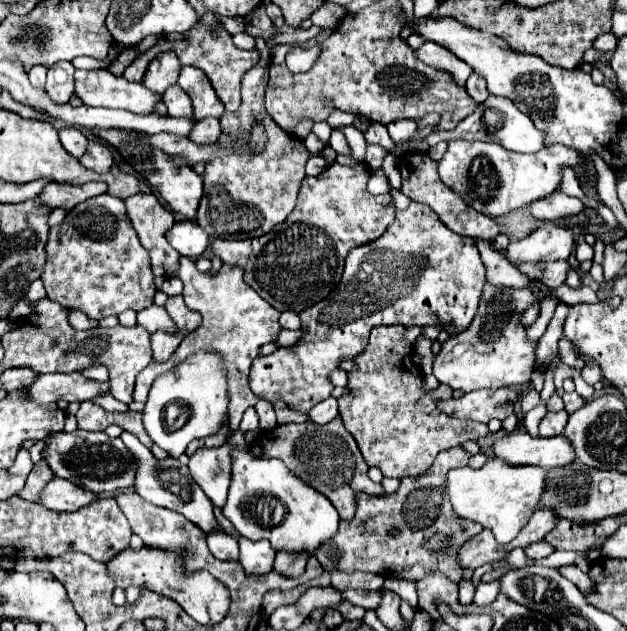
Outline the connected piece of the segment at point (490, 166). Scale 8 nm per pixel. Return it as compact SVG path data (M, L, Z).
M452 139L448 141L448 149L438 163L438 173L444 185L452 187L452 191L458 193L472 209L494 219L556 193L562 183L564 167L570 167L580 183L588 181L584 157L572 147L556 145L544 147L536 153L510 153L496 143Z

